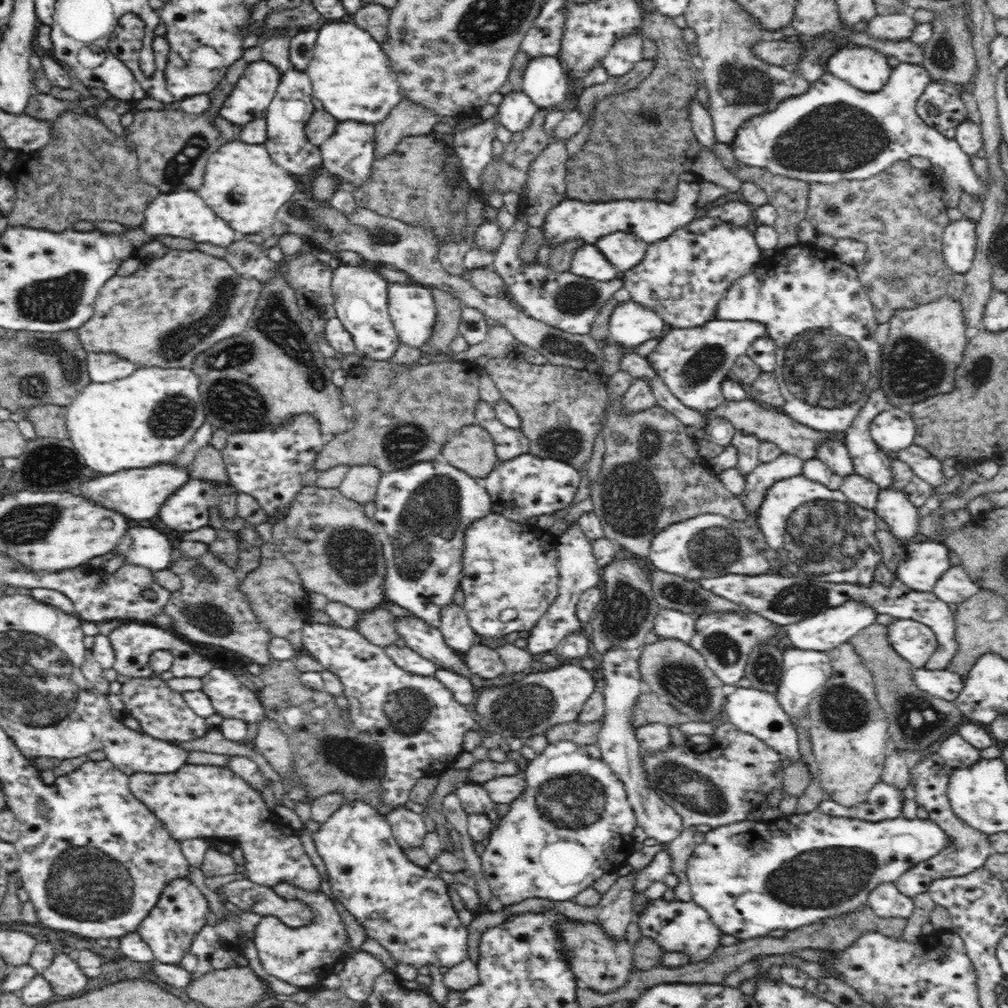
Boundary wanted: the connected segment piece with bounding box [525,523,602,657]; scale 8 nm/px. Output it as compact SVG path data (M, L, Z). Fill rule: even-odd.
M573 524L568 527L566 532L559 536L559 544L557 545L558 552L558 569L559 569L559 590L556 602L548 608L548 612L542 616L544 620L538 620L535 626L532 627L525 636L527 638L527 651L532 656L549 653L550 650L555 650L566 636L570 634L584 634L582 623L576 616L577 605L580 596L586 591L590 591L596 586L602 585L602 577L599 562L596 561L595 554L592 551L592 542L588 539L587 534L584 534L580 524Z

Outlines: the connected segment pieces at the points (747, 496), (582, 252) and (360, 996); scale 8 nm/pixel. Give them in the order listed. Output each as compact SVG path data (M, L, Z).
M782 453L778 458L767 463L760 463L750 474L743 477L739 500L748 516L748 526L759 529L756 522L757 508L761 504L766 489L779 480L802 475L804 461L797 456Z
M594 244L580 245L574 251L568 270L578 276L597 281L609 281L621 275Z
M360 950L343 962L343 969L337 974L341 980L340 990L353 1002L366 1003L376 978L384 972L384 965L379 958Z

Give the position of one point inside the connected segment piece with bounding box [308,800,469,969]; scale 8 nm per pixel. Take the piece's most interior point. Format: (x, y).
(407, 909)

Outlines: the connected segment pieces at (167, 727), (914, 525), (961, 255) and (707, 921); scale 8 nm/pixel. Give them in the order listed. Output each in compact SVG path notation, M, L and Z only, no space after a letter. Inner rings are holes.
M160 676L155 678L134 679L130 678L121 684L120 693L125 710L134 717L147 735L165 741L188 742L204 736L211 728L206 725L206 719L194 712L177 691L168 687Z
M881 489L873 511L890 527L899 545L914 544L914 539L920 534L918 507L908 500L903 491Z
M964 216L945 228L941 240L946 264L955 272L964 274L971 270L976 258L977 236L975 223Z
M663 898L649 900L648 906L634 915L634 920L641 936L654 939L664 952L688 954L690 962L706 960L716 948L720 948L720 937L726 933L711 920L707 909L692 900L665 901Z

